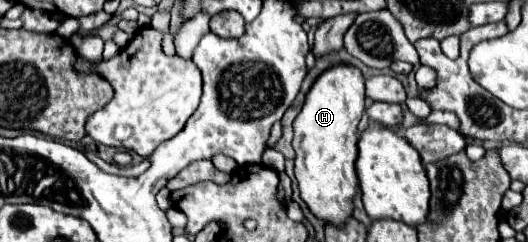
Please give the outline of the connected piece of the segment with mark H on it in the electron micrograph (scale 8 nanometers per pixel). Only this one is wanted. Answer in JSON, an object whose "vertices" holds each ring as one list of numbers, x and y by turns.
{"vertices":[[350,63,334,65,322,71,306,93,302,111,294,119,294,151,296,151,296,179,300,197,310,211,324,223,344,225,352,215,352,197,356,193,358,177,354,169,358,121,366,109,364,75]]}

